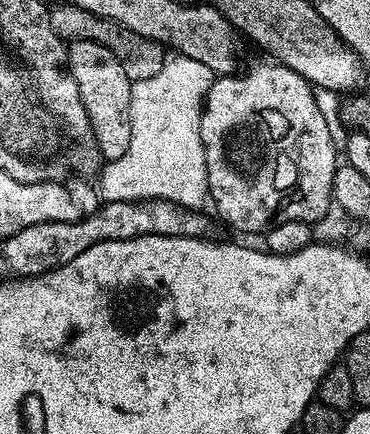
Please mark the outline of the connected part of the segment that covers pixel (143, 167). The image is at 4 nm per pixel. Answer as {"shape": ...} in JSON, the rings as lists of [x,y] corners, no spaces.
{"shape":[[[178,55],[164,60],[149,79],[131,86],[131,138],[129,151],[121,159],[104,164],[97,179],[99,196],[108,201],[171,201],[182,209],[199,211],[208,200],[205,147],[201,143],[201,115],[207,92],[211,90],[213,74],[205,63]]]}

